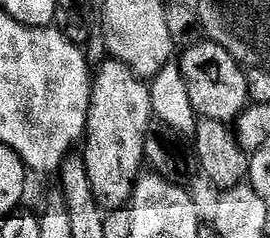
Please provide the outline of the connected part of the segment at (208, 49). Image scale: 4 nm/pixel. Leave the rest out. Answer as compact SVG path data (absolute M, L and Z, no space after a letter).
M203 41L181 52L181 71L188 85L189 100L195 113L203 119L233 124L250 103L246 71L219 43Z

